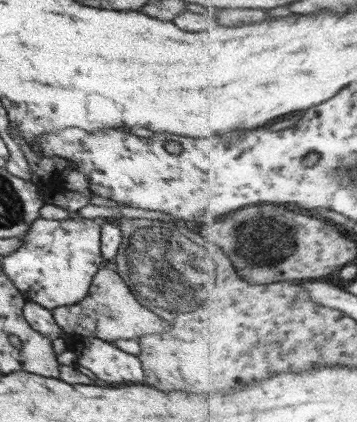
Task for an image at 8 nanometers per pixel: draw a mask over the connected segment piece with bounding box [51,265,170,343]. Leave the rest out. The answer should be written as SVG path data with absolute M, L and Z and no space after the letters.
M103 265L93 276L92 284L84 300L65 307L53 308L51 313L58 326L68 335L82 334L82 316L86 315L90 318L90 326L94 322L90 337L116 343L122 340L140 338L147 334L160 334L170 328L170 324L166 324L154 311L146 308L133 295L133 292L130 292L129 285L125 283L113 265Z

